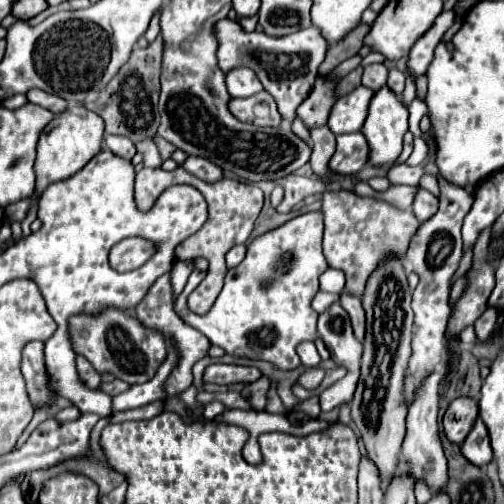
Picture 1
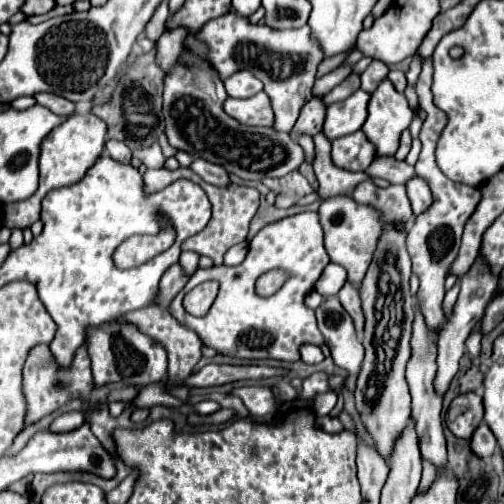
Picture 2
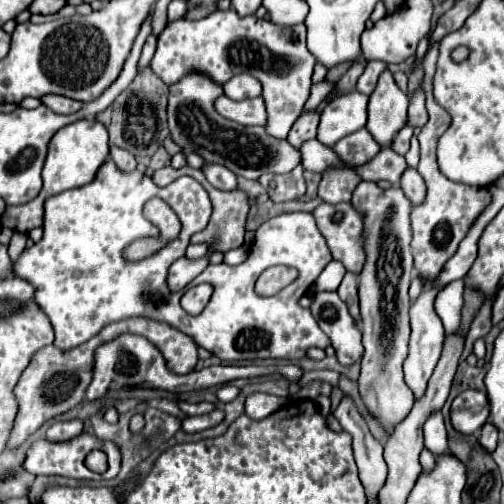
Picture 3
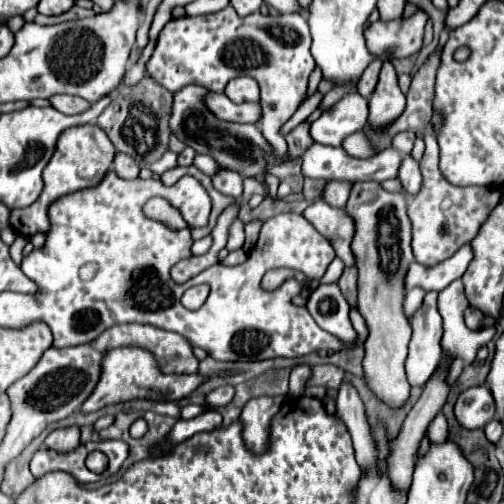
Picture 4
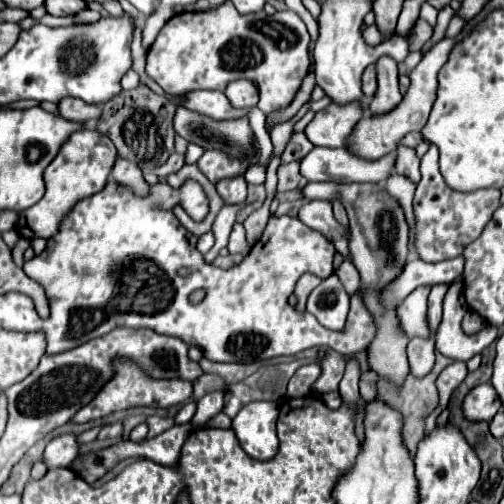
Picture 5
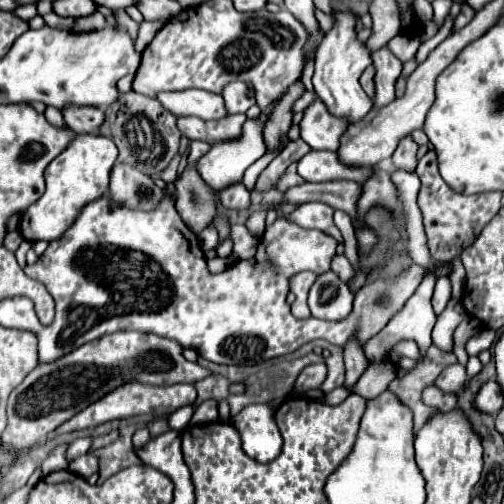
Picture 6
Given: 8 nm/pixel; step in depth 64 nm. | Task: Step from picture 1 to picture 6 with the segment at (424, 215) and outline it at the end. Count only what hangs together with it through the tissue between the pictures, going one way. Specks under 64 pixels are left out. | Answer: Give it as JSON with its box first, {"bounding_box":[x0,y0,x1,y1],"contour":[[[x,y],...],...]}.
{"bounding_box":[392,136,418,170],"contour":[[[404,136],[404,140],[400,140],[398,148],[392,154],[392,164],[394,168],[404,168],[404,170],[414,170],[416,168],[416,150],[418,144],[412,140],[412,136]]]}

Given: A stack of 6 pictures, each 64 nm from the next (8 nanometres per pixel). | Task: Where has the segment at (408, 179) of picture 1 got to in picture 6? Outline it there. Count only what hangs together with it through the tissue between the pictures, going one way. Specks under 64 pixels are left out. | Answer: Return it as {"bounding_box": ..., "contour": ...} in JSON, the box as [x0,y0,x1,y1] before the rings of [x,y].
{"bounding_box":[298,150,372,182],"contour":[[[310,150],[304,158],[298,162],[298,174],[306,182],[326,182],[326,180],[354,180],[364,182],[370,176],[372,168],[350,168],[338,162],[336,152],[318,152]]]}

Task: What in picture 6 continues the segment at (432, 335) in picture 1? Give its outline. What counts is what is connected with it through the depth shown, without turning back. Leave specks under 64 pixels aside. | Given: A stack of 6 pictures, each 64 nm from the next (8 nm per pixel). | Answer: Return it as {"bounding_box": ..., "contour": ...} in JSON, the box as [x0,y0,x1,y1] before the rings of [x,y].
{"bounding_box":[416,150,502,260],"contour":[[[430,150],[416,166],[416,174],[420,176],[422,188],[418,194],[418,206],[424,216],[424,228],[428,236],[428,248],[434,260],[452,260],[456,258],[468,244],[472,244],[482,228],[498,214],[502,192],[482,192],[474,196],[454,192],[440,176],[436,166],[436,152]]]}

